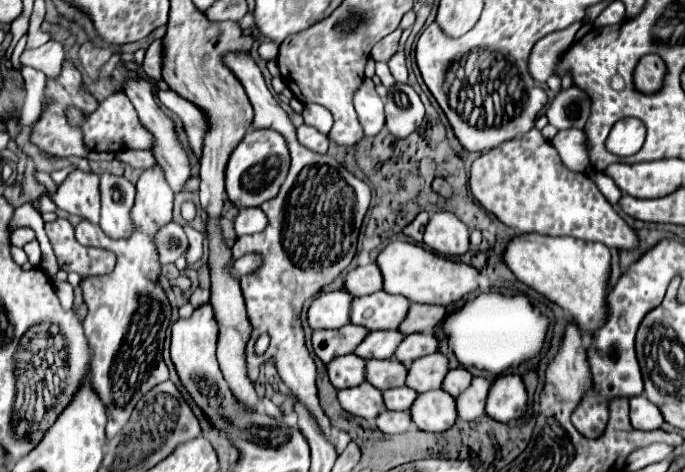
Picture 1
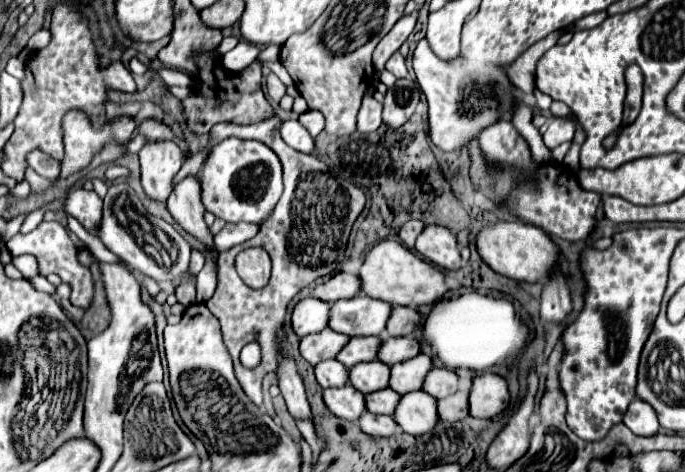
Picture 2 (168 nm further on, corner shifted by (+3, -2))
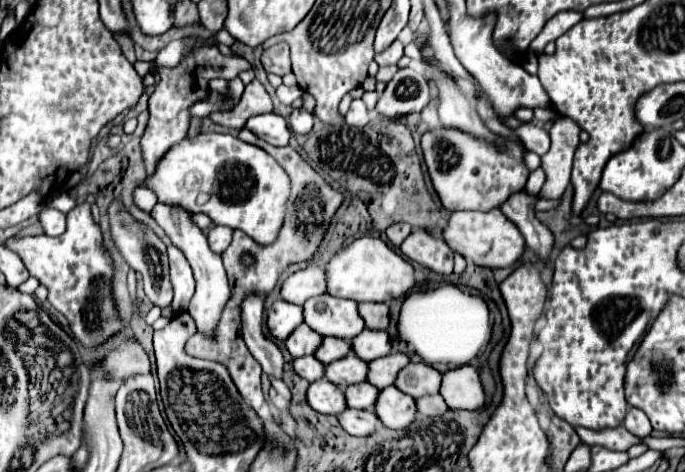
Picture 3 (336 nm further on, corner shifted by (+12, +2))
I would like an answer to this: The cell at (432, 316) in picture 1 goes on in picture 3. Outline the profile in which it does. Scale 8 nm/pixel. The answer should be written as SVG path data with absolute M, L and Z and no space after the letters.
M362 302L358 304L360 316L366 322L366 328L370 330L388 330L390 326L390 308L388 304L372 304L372 302Z

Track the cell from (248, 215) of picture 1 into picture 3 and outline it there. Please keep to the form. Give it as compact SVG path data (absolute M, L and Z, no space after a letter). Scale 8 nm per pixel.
M212 226L210 232L208 232L208 244L210 244L210 248L216 254L222 254L228 248L230 240L232 240L232 232L234 230L228 228L228 226Z

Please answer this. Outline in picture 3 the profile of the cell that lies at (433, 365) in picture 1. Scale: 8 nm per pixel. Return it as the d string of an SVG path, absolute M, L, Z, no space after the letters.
M392 352L384 358L372 360L370 362L370 372L368 372L368 382L372 382L378 390L384 390L396 382L398 372L410 364L410 358L402 352Z

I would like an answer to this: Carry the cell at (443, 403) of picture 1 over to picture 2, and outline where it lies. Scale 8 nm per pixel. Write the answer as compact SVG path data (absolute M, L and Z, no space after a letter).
M409 392L399 400L393 418L403 432L425 434L437 424L437 402L425 392Z

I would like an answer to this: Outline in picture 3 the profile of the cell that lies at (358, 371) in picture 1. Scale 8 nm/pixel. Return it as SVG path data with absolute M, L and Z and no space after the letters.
M304 356L304 358L294 360L294 370L308 382L316 382L324 378L324 368L326 366L320 360L316 360L316 356Z

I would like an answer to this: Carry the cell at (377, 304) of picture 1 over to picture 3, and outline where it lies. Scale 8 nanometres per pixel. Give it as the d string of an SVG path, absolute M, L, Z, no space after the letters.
M314 296L304 302L304 322L322 336L352 340L364 330L364 320L356 312L358 302L336 296Z

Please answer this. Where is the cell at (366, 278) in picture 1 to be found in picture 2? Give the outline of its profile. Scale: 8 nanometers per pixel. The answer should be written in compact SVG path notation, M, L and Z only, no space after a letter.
M337 272L327 282L315 286L311 292L313 298L325 300L329 304L333 304L335 300L341 300L341 298L353 298L355 294L357 294L357 276L347 274L347 272Z

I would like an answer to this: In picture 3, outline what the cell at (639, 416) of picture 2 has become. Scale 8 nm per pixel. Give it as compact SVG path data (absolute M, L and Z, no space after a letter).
M628 408L628 414L626 414L626 418L624 418L624 428L628 430L628 432L632 432L634 436L638 436L638 438L646 438L646 436L650 436L650 432L652 432L652 426L650 426L650 420L646 418L646 414L642 412L642 410L638 410L638 408Z

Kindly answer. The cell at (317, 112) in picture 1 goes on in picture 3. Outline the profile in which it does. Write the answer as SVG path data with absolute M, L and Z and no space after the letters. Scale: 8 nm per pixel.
M304 108L292 110L292 114L288 118L290 130L294 134L308 134L312 130L312 122L314 122L314 116L308 110L304 110Z

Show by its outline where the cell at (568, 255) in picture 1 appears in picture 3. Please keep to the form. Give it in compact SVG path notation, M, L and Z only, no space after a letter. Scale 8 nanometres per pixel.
M498 208L490 212L454 212L448 226L444 228L444 240L454 252L484 268L514 266L526 250L526 242L520 236L520 230Z

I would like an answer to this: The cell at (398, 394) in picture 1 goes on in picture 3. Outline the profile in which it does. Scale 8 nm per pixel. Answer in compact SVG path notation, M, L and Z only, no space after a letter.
M360 382L360 384L352 384L346 388L346 402L348 402L348 408L364 408L364 410L372 410L378 396L380 396L380 390L378 388L372 388L372 384L368 382Z

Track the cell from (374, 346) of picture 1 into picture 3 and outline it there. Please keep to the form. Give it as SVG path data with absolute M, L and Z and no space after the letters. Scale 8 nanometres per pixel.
M324 338L322 346L318 348L318 352L314 354L318 360L322 360L324 364L330 364L334 360L340 360L344 356L348 356L352 352L352 346L348 340L340 340L340 338Z

